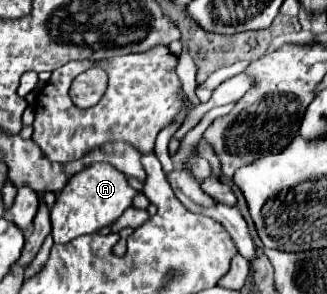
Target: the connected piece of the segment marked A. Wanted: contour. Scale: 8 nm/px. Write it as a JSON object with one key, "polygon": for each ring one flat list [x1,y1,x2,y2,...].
{"polygon":[[93,163,87,169,75,173,63,191,57,195,55,205,51,207,51,225,53,225,53,239,55,243,69,243,79,235,97,233,103,227,113,225,121,213,131,207,135,195,142,192,129,187,127,177,119,173,113,165,107,163]]}

